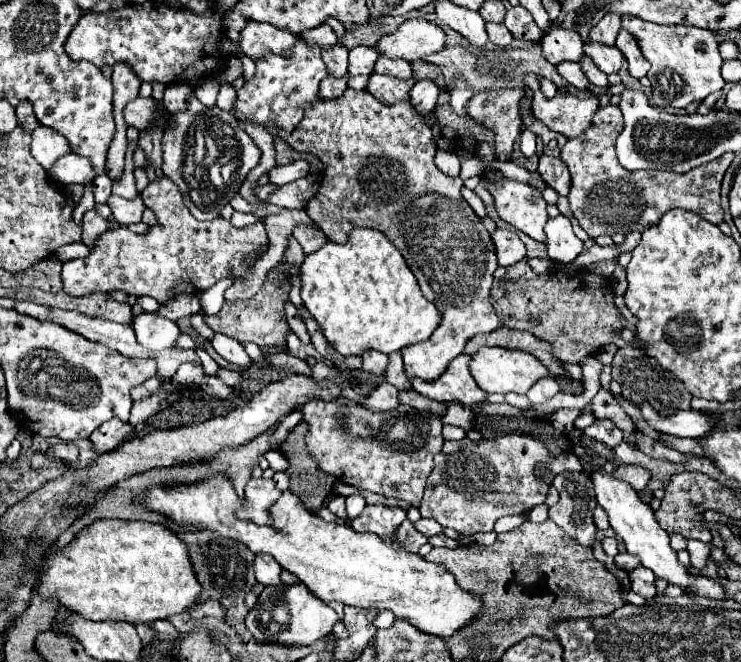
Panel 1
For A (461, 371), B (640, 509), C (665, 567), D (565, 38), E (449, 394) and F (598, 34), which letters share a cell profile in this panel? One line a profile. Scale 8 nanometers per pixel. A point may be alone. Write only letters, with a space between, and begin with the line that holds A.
A E
B C
D
F

